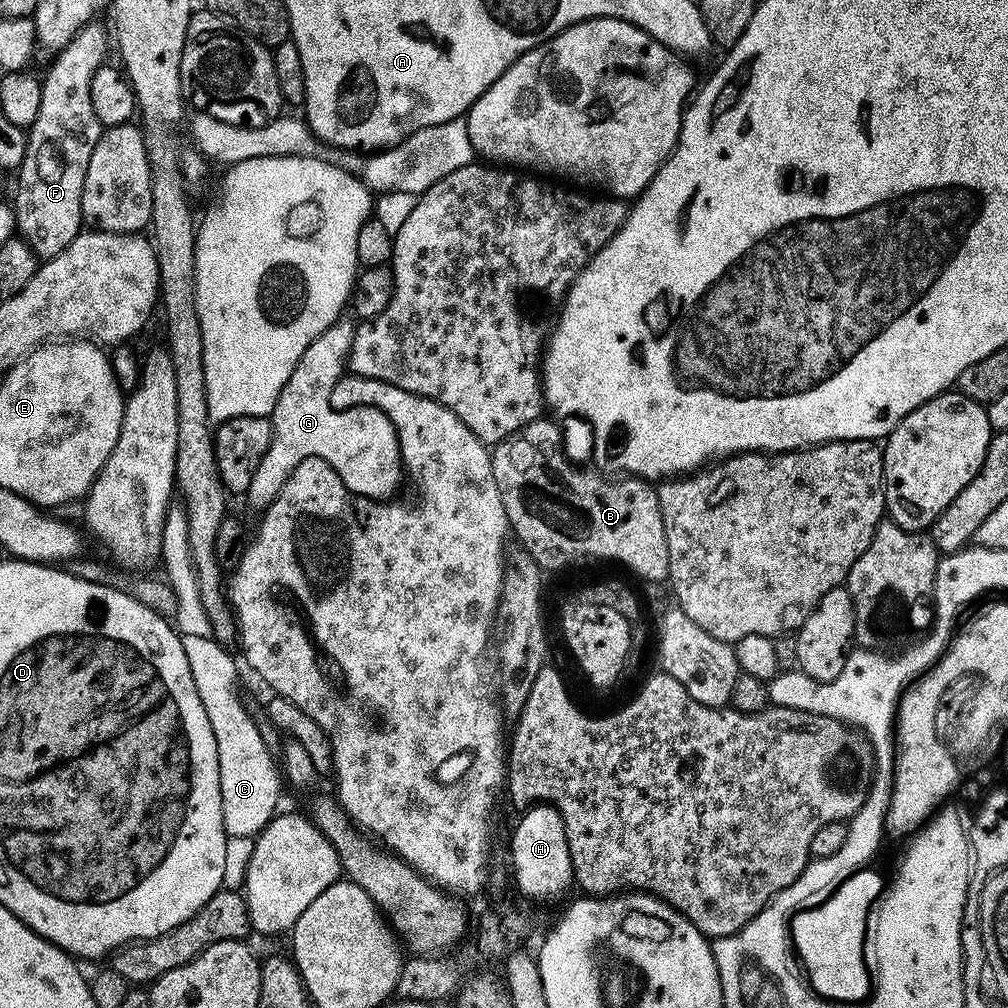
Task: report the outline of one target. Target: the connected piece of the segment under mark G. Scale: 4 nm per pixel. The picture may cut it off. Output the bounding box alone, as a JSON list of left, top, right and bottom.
[246,318,406,510]

